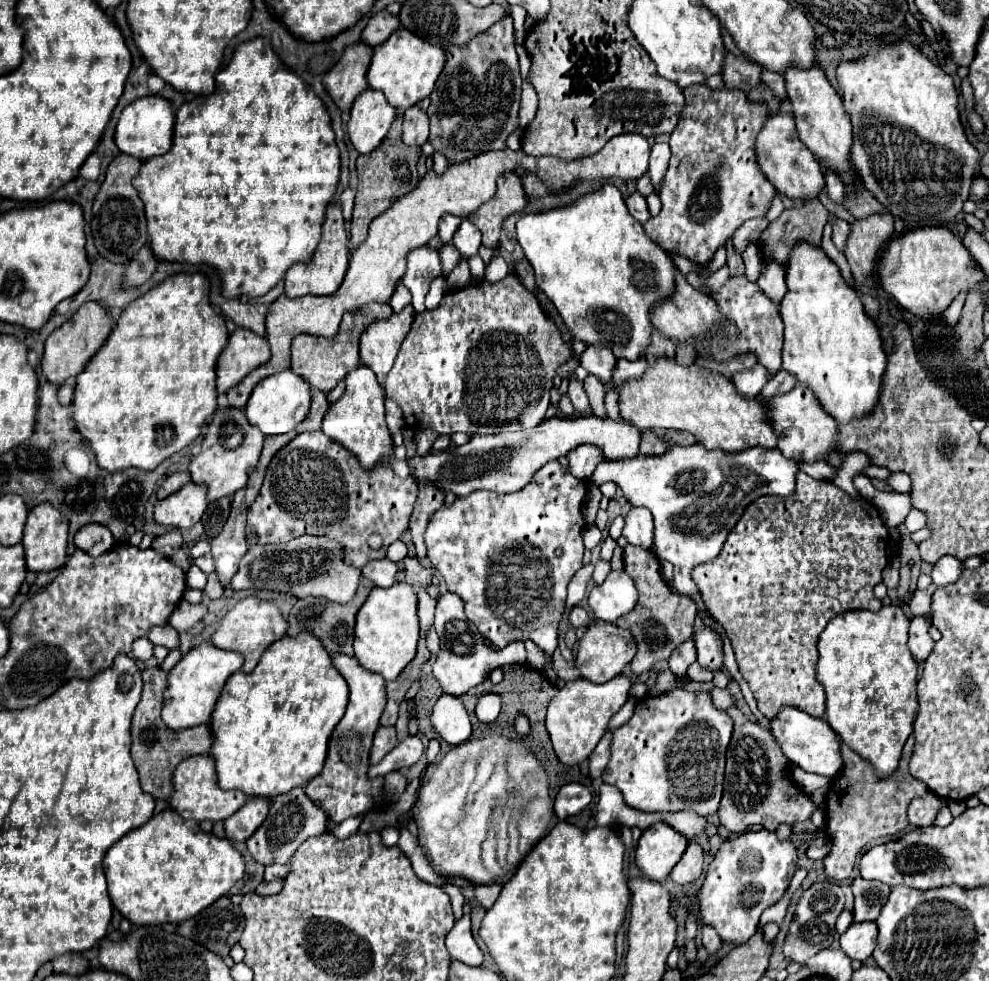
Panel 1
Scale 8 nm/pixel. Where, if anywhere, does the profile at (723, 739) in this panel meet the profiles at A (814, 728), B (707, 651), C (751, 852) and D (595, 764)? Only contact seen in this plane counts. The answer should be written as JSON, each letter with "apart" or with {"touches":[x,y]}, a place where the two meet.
{"A":"apart","B":"apart","C":"apart","D":{"touches":[609,756]}}

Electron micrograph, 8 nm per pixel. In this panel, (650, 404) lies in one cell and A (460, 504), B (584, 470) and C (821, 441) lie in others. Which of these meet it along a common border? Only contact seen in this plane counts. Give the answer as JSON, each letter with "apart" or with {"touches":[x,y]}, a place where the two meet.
{"A":"apart","B":"apart","C":{"touches":[769,421]}}

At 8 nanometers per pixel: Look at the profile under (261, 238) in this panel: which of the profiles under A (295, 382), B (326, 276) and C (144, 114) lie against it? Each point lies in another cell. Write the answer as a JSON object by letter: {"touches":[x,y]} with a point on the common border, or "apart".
{"A":"apart","B":{"touches":[316,246]},"C":{"touches":[171,143]}}

